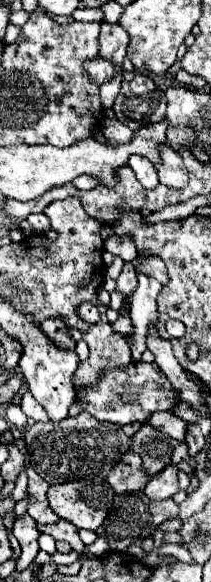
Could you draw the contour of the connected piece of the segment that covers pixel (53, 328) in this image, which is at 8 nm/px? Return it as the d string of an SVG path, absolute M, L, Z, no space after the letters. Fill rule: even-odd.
M47 320L45 324L41 324L41 328L45 328L43 332L49 334L49 338L57 340L61 348L75 350L75 340L69 336L69 328L67 328L65 322L61 322L61 320Z

